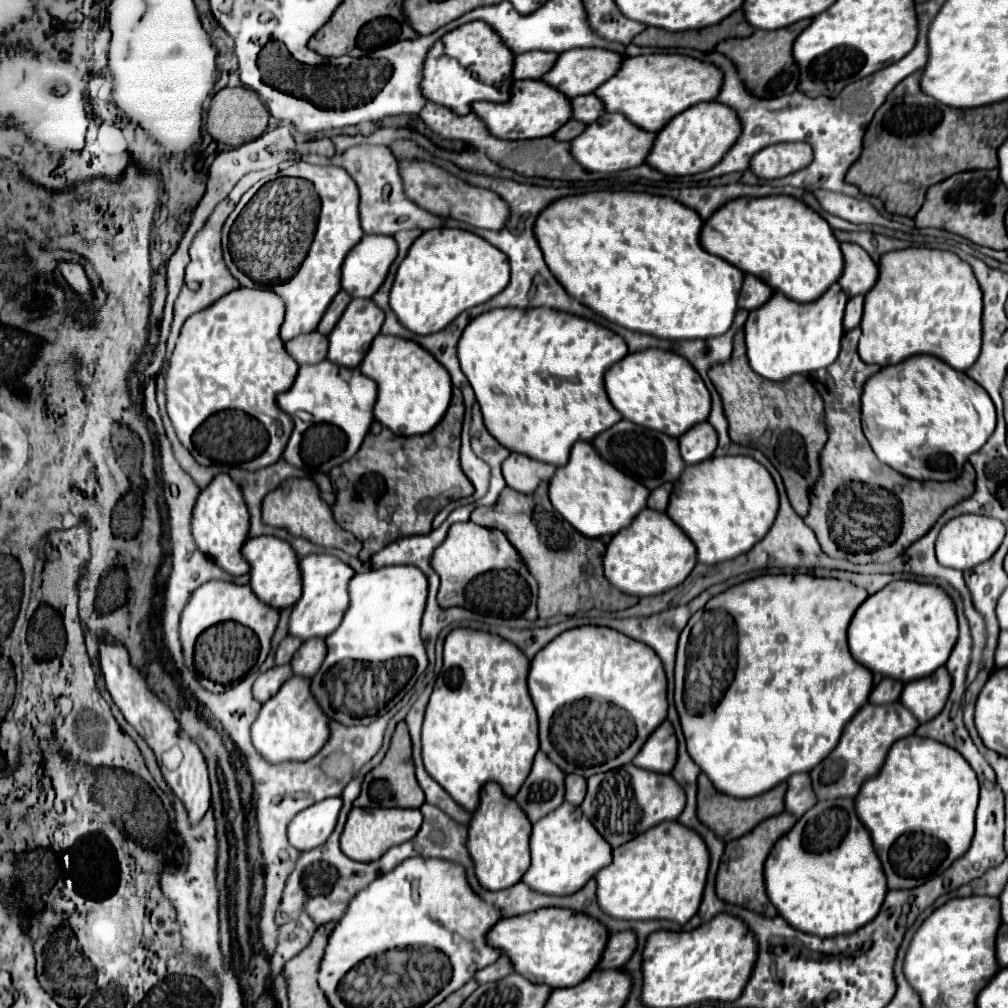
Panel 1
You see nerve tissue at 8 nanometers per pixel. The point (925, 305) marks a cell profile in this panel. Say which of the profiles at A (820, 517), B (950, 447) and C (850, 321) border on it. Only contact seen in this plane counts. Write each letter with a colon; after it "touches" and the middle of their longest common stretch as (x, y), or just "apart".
A: touches (859, 354)
B: touches (929, 355)
C: touches (863, 310)

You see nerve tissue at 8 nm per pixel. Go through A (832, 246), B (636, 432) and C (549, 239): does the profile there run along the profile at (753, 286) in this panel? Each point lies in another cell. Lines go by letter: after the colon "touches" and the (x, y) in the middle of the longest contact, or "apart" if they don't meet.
A: touches (761, 280)
B: apart
C: touches (740, 291)

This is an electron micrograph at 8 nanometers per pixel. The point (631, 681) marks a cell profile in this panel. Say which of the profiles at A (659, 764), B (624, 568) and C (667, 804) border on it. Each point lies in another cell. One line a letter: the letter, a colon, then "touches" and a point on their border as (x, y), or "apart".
A: touches (647, 738)
B: apart
C: touches (609, 770)

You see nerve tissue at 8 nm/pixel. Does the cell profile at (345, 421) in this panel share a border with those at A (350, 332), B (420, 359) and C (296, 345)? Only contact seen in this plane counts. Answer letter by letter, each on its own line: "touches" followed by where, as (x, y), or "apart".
A: touches (341, 365)
B: touches (376, 390)
C: touches (313, 364)

